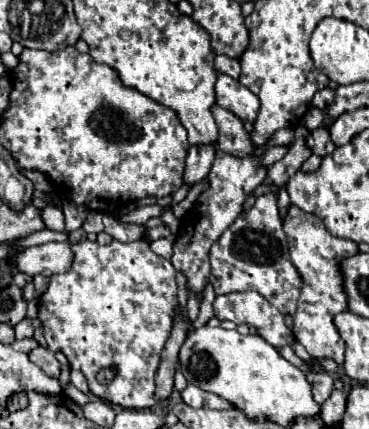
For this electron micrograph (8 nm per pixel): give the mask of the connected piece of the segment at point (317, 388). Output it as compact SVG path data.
M318 369L314 373L308 373L306 377L312 383L312 393L314 393L316 403L322 405L330 397L330 393L334 389L334 379L326 371L322 371L322 369Z

